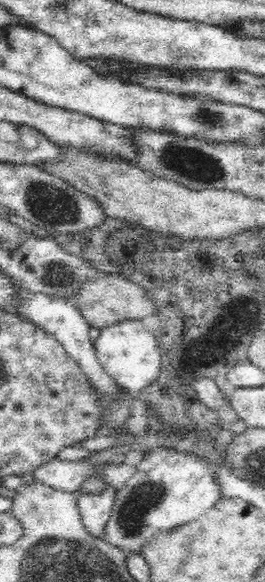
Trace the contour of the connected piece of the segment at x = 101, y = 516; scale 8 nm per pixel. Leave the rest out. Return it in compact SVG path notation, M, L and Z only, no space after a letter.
M108 486L102 492L82 494L77 499L77 506L81 520L90 535L95 538L102 538L105 529L113 512L117 491Z

